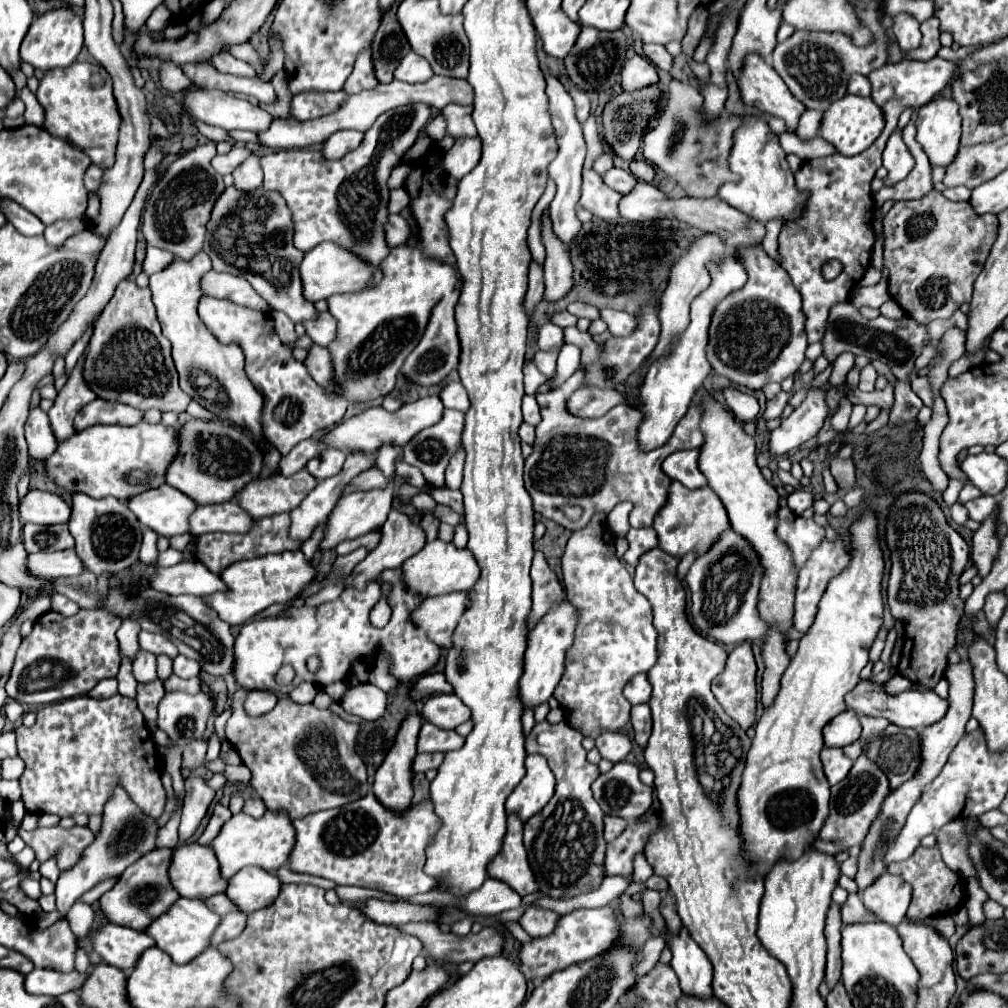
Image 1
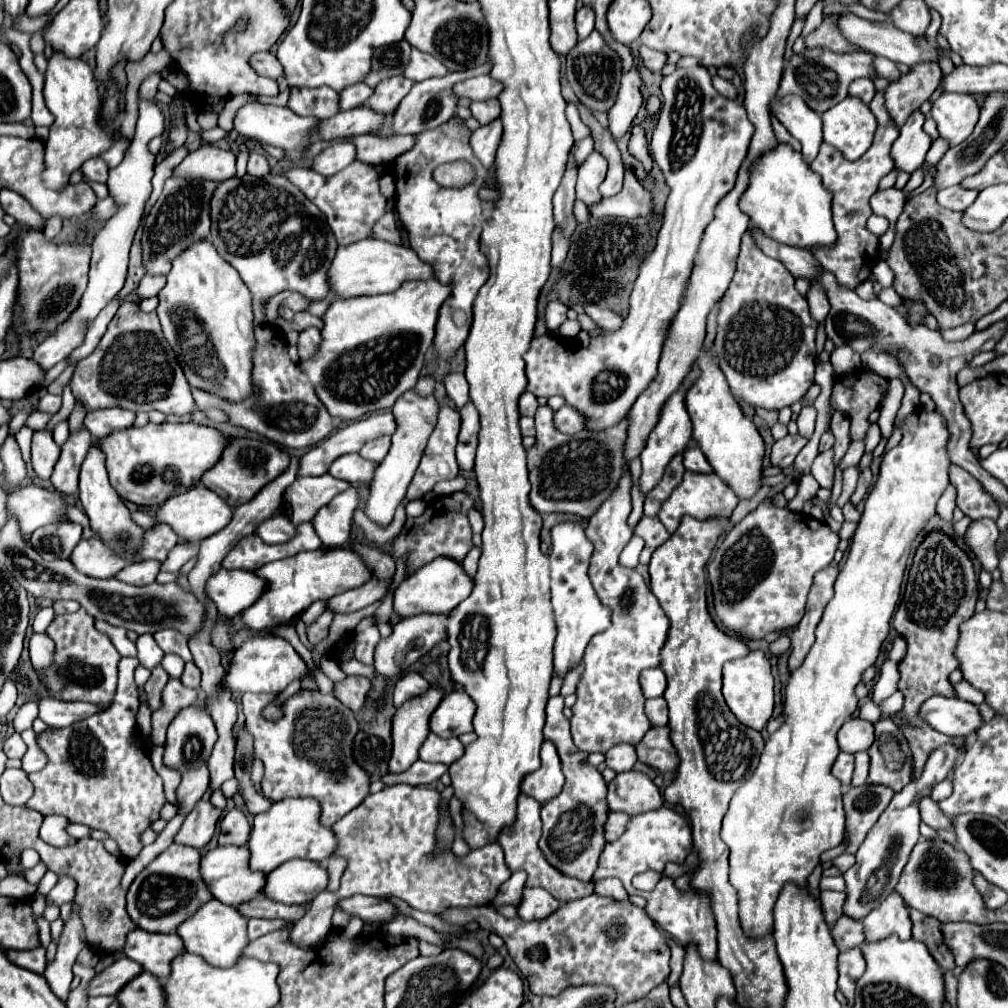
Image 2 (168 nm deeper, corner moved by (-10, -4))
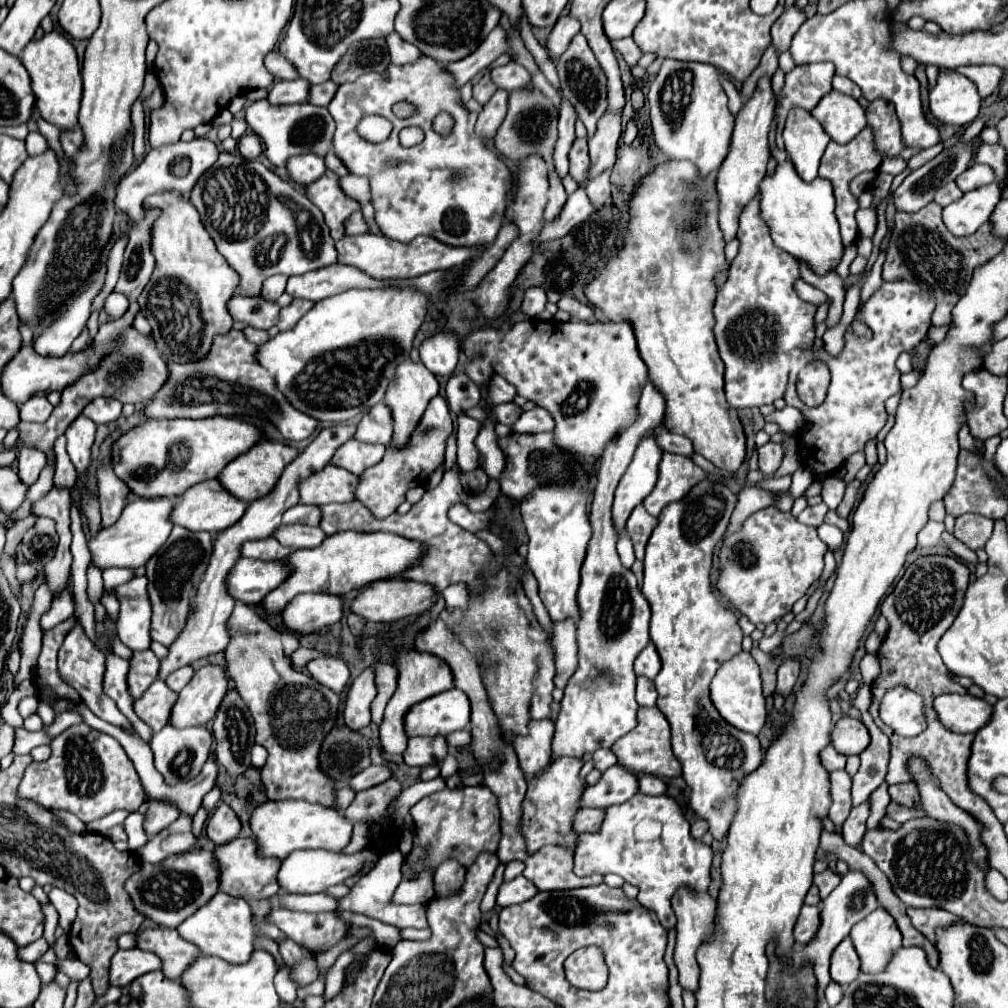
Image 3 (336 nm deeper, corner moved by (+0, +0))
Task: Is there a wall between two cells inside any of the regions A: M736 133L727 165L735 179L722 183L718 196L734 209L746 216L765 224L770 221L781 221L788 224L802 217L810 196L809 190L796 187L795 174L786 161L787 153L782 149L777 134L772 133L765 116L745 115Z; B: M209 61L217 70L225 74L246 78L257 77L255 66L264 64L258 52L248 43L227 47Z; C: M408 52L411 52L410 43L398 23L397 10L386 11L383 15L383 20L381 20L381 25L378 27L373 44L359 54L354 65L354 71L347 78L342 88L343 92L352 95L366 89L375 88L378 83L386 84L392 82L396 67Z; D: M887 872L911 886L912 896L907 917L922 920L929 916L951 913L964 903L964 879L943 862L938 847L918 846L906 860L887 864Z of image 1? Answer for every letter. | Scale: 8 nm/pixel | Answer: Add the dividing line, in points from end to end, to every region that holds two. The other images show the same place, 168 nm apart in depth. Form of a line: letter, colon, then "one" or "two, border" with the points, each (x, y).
A: one
B: two, border (224, 51), (231, 52), (236, 57), (250, 62), (254, 66)
C: two, border (371, 47), (370, 61), (373, 66), (373, 74), (378, 82)
D: one

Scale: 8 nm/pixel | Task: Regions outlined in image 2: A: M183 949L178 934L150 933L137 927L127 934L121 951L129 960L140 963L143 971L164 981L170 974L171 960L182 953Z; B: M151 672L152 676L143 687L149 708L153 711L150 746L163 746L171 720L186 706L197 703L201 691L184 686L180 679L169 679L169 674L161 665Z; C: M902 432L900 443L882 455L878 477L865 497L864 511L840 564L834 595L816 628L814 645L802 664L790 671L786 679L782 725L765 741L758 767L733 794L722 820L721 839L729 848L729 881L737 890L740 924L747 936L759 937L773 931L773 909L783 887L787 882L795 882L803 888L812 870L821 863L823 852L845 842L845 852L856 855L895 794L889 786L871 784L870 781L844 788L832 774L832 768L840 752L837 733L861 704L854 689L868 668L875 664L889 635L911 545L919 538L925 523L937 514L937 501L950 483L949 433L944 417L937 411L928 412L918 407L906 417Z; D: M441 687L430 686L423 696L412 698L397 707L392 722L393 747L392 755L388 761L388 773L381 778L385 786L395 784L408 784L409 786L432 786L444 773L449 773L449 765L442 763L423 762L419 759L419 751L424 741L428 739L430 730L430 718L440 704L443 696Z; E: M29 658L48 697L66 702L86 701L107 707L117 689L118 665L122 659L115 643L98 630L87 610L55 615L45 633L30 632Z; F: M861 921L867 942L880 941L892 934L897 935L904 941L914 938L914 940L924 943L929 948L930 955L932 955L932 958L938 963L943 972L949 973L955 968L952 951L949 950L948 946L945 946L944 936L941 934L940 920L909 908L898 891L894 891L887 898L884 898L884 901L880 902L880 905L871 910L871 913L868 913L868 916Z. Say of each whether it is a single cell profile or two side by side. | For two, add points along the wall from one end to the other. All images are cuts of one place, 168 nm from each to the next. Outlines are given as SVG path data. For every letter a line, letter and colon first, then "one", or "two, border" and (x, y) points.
A: one
B: two, border (169, 679), (161, 692), (161, 705), (153, 711)
C: two, border (844, 788), (841, 795), (844, 813), (843, 841)
D: two, border (419, 759), (416, 759), (401, 772), (388, 773)
E: two, border (45, 632), (53, 642), (54, 651), (51, 662), (36, 670)
F: two, border (911, 909), (908, 913), (912, 924), (912, 937)

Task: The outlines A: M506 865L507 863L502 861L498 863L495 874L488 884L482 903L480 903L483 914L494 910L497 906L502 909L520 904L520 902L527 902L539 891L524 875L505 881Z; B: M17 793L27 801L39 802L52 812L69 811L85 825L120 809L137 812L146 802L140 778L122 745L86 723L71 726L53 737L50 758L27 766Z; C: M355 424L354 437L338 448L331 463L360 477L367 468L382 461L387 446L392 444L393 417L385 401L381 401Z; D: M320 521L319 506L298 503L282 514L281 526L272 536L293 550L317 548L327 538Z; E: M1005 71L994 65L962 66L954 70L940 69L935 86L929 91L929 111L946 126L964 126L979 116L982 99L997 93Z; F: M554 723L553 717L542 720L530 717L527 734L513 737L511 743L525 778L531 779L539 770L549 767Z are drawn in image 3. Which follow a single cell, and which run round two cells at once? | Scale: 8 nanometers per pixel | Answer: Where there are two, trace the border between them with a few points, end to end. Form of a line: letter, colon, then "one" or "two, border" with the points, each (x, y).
A: two, border (504, 880), (497, 889), (495, 899), (497, 905)
B: one
C: two, border (353, 438), (355, 437), (360, 441), (387, 445)
D: two, border (281, 525), (300, 524), (318, 525)
E: two, border (954, 69), (965, 75), (973, 83), (977, 93), (982, 98)
F: one

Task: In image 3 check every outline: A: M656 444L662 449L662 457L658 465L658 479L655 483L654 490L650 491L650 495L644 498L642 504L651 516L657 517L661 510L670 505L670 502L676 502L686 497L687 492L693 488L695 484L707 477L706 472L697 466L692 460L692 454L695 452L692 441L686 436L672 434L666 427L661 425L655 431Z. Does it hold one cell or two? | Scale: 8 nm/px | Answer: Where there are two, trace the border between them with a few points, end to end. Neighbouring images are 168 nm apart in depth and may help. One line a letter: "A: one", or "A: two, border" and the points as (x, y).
A: two, border (663, 451), (670, 451), (690, 457)

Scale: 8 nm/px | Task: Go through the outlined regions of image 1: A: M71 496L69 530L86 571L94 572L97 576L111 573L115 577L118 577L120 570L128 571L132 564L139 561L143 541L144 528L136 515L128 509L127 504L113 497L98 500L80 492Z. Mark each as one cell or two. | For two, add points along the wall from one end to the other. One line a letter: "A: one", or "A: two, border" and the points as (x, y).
A: one

